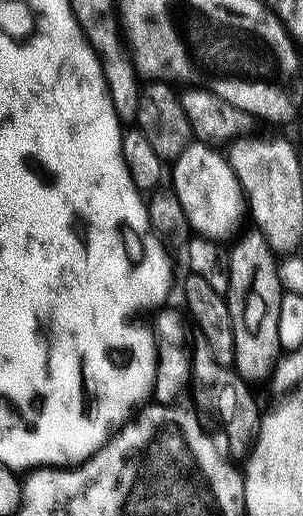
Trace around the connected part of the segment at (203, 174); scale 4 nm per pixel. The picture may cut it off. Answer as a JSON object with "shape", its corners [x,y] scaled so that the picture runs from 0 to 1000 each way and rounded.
{"shape":[[[634,277],[611,285],[611,293],[597,293],[597,300],[574,306],[568,324],[558,328],[558,364],[564,372],[584,378],[584,386],[597,393],[597,401],[617,419],[617,430],[630,434],[634,446],[660,459],[703,459],[713,463],[739,463],[756,452],[779,450],[776,440],[789,426],[809,421],[809,384],[802,366],[782,355],[782,343],[769,339],[762,318],[752,316],[746,302],[733,295],[723,297],[719,287],[700,285],[683,277]]]}

